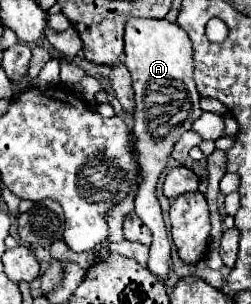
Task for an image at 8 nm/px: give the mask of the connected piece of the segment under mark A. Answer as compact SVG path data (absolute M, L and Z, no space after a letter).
M130 18L126 22L126 34L124 34L124 66L130 70L132 74L132 86L136 92L136 112L134 112L134 136L136 136L136 154L138 154L138 164L142 170L142 180L140 182L140 190L138 196L134 200L136 204L136 214L142 218L142 222L152 230L154 234L154 242L150 246L150 262L148 262L148 270L158 276L160 280L166 280L170 274L170 240L166 234L166 226L162 220L162 212L160 212L160 204L156 200L156 180L160 176L160 172L164 170L168 158L170 158L170 150L176 144L176 140L180 138L182 132L186 132L192 126L192 120L196 120L202 110L198 104L198 90L192 82L192 72L194 72L194 56L192 56L194 48L192 48L192 40L186 34L186 30L178 24L172 24L168 20L158 20L158 18Z

